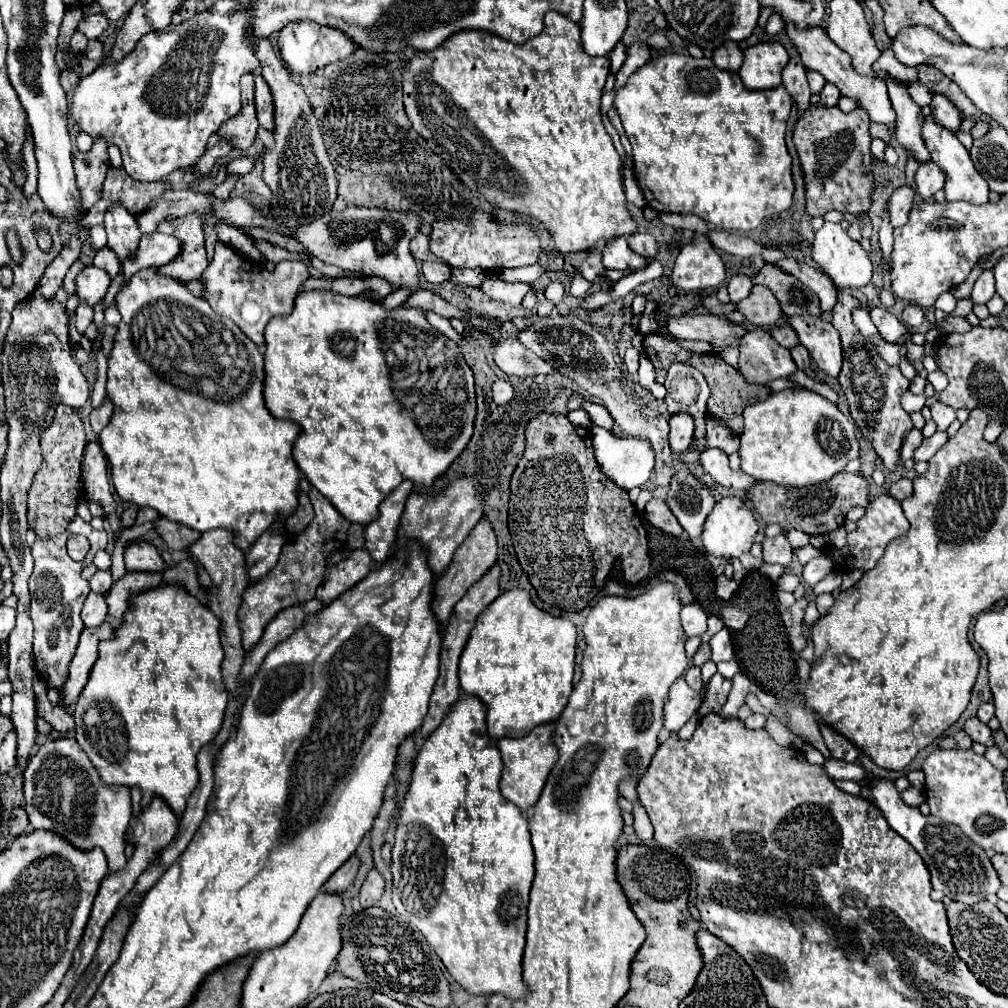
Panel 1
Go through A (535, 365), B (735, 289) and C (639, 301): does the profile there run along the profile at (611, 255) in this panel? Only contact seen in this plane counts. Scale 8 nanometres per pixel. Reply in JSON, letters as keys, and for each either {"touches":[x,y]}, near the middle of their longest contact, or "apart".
{"A":"apart","B":"apart","C":"apart"}

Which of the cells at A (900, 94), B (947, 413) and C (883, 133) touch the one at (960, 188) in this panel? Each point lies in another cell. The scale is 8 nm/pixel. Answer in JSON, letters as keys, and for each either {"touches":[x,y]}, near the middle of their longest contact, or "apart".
{"A":{"touches":[923,139]},"B":"apart","C":"apart"}

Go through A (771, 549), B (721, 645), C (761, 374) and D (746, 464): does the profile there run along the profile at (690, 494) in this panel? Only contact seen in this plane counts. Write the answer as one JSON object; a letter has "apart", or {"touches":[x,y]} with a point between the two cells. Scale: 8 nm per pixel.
{"A":"apart","B":"apart","C":"apart","D":"apart"}

